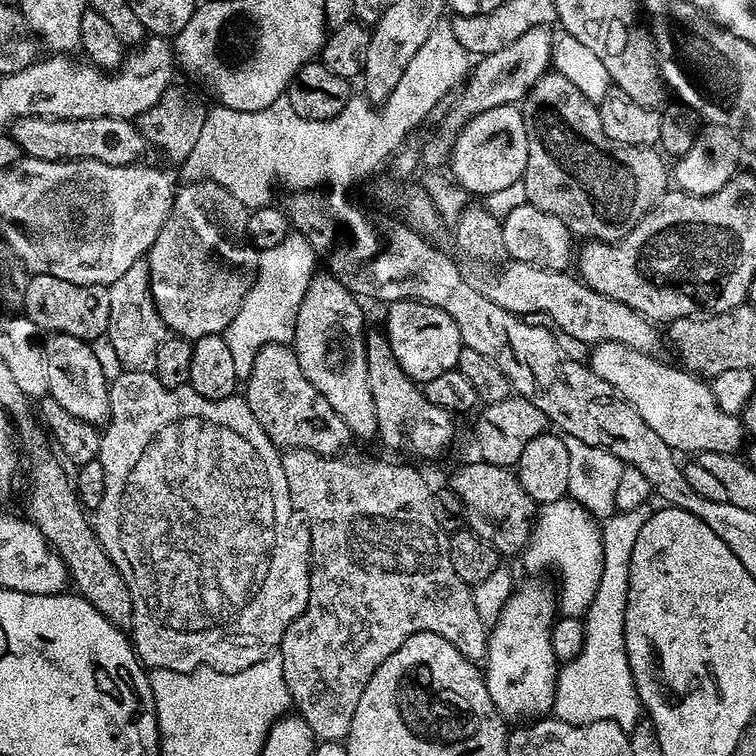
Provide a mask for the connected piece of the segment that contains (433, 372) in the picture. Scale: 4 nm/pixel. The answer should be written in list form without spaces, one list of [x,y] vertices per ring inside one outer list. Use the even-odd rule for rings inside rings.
[[[394,300],[387,308],[388,317],[382,328],[390,342],[390,350],[394,350],[394,358],[398,358],[398,366],[406,370],[410,379],[422,386],[430,382],[430,378],[438,378],[438,374],[455,369],[462,345],[458,326],[454,326],[454,318],[450,318],[446,310],[417,300]]]

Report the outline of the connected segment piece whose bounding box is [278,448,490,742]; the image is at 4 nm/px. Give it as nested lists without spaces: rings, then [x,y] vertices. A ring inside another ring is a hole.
[[[290,448],[281,455],[282,470],[286,470],[286,486],[290,486],[290,502],[292,507],[302,517],[308,526],[310,542],[312,543],[312,562],[310,565],[310,598],[306,610],[298,614],[294,622],[286,630],[278,649],[282,662],[282,670],[286,678],[286,686],[292,695],[295,711],[310,726],[312,735],[317,741],[339,740],[347,741],[350,730],[350,718],[354,718],[354,709],[358,707],[358,698],[362,698],[362,690],[366,690],[366,682],[410,638],[415,632],[433,632],[458,646],[467,660],[480,662],[488,654],[489,625],[482,618],[478,618],[478,606],[474,606],[472,588],[458,574],[454,574],[454,565],[450,562],[450,546],[448,545],[449,533],[444,532],[434,522],[434,506],[432,505],[433,489],[428,488],[424,476],[415,472],[406,464],[391,464],[388,460],[351,460],[348,454],[334,456],[320,456],[305,448]]]

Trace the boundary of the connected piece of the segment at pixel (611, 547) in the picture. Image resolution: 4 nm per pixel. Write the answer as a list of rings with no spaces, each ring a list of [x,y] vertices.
[[[651,503],[638,506],[634,510],[616,512],[609,520],[602,524],[602,582],[598,586],[598,594],[590,606],[588,615],[583,617],[586,638],[578,658],[567,661],[559,669],[556,677],[556,697],[552,712],[555,719],[571,724],[589,724],[590,722],[602,722],[609,720],[626,733],[631,730],[642,718],[642,705],[640,696],[636,692],[636,683],[630,670],[630,662],[626,654],[626,602],[630,590],[630,554],[634,554],[634,542],[638,539],[638,530],[646,526],[646,518],[650,518],[654,508]]]

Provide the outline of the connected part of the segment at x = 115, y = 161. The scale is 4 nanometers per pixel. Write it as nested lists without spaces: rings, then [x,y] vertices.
[[[18,116],[10,125],[10,134],[20,144],[24,156],[33,156],[43,160],[97,160],[110,166],[126,166],[139,164],[150,151],[147,138],[132,120],[119,120],[113,116],[100,118],[62,118],[53,120],[46,116]]]

